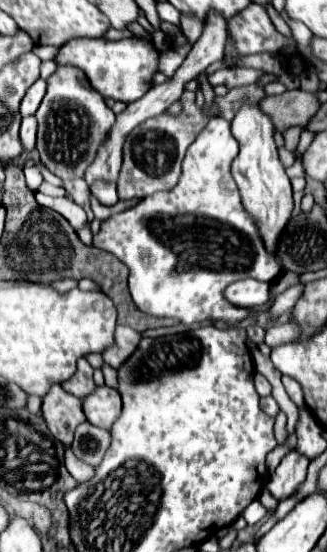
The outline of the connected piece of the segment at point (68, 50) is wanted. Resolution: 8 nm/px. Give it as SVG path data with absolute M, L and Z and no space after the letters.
M73 39L59 49L57 65L75 65L79 67L91 85L103 95L115 101L133 103L141 99L153 87L153 75L159 71L159 51L151 41L145 39L121 39L121 41L107 41L107 39Z

